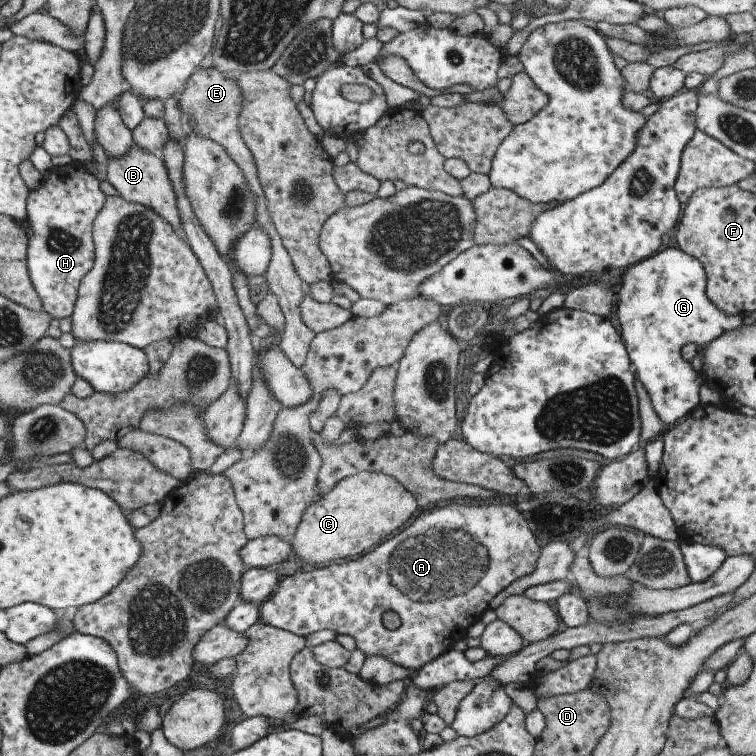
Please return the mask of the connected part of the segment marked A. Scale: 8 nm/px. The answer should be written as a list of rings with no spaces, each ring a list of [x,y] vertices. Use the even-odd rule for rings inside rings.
[[[486,502],[483,506],[465,506],[465,504],[447,504],[442,508],[433,508],[422,511],[409,526],[405,526],[401,532],[393,537],[389,536],[379,543],[374,550],[369,550],[361,555],[356,561],[343,562],[342,564],[331,564],[331,566],[319,566],[311,572],[296,572],[291,576],[286,576],[277,581],[271,594],[258,604],[258,620],[263,624],[296,634],[297,636],[307,636],[311,632],[323,630],[325,628],[333,630],[335,634],[347,634],[355,641],[355,649],[360,650],[365,657],[381,655],[394,665],[408,669],[420,669],[430,660],[437,658],[440,654],[453,648],[454,642],[463,640],[466,636],[466,628],[475,621],[488,608],[492,607],[499,598],[500,592],[515,582],[518,578],[530,575],[536,567],[540,548],[533,533],[527,526],[523,515],[516,511],[514,504],[495,505],[493,502]],[[385,610],[392,610],[400,618],[400,625],[395,630],[387,630],[381,624],[381,614]]]

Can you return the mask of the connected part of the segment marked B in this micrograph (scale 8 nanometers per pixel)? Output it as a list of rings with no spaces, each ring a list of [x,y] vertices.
[[[132,142],[123,156],[108,158],[105,176],[107,182],[116,190],[116,194],[126,203],[139,203],[148,206],[159,216],[162,216],[172,226],[176,234],[183,237],[172,184],[159,155],[139,148]]]

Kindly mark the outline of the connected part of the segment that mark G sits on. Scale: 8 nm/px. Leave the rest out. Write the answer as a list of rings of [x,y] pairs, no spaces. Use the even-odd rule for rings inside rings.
[[[667,247],[658,250],[654,255],[648,256],[622,270],[619,278],[618,293],[615,294],[616,318],[619,323],[620,336],[631,362],[632,372],[643,384],[651,406],[657,418],[671,426],[673,422],[681,420],[685,414],[691,412],[699,405],[699,386],[704,382],[703,374],[691,366],[690,361],[683,360],[680,350],[684,344],[695,343],[703,346],[723,333],[743,326],[741,316],[727,316],[719,312],[705,294],[706,276],[702,264],[681,249]]]

